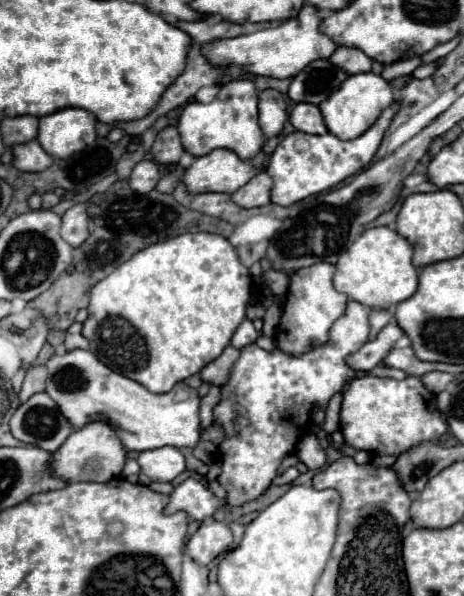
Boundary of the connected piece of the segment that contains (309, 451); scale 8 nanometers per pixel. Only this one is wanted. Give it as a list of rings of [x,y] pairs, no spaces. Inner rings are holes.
[[[306,433],[298,447],[296,447],[296,457],[312,471],[320,471],[324,465],[326,465],[326,453],[324,449],[320,447],[318,439],[314,433]]]

